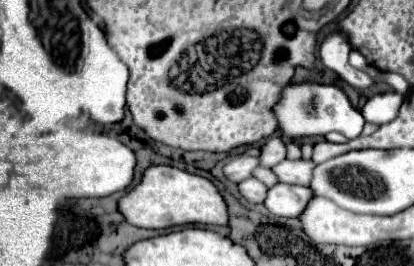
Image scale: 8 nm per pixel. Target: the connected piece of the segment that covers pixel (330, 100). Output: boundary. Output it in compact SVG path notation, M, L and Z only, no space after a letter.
M302 81L302 83L288 83L284 85L280 93L280 101L272 107L278 129L282 131L284 139L300 139L300 137L316 137L316 135L328 135L332 131L338 131L346 135L348 139L356 139L364 127L364 117L350 105L348 95L336 87L326 83L314 83L314 81Z

